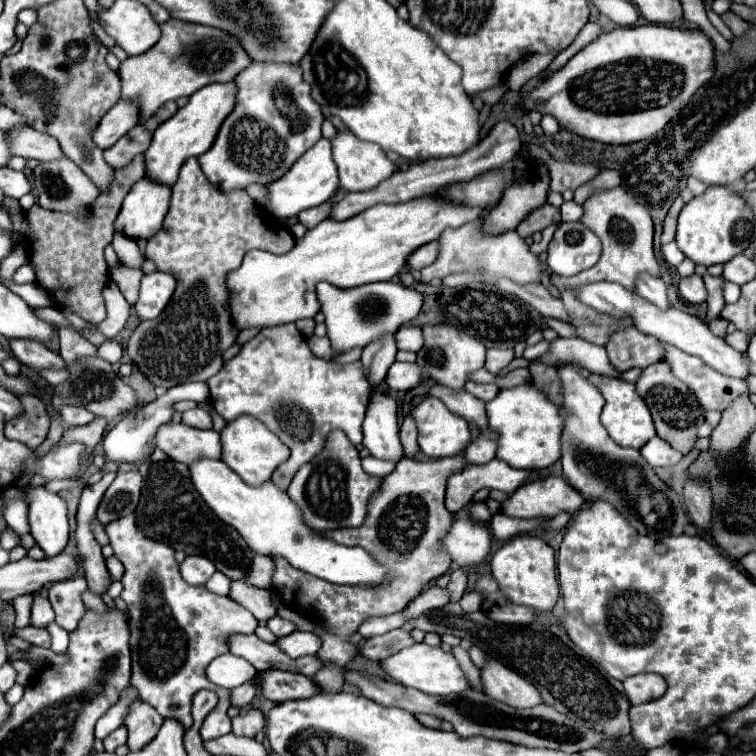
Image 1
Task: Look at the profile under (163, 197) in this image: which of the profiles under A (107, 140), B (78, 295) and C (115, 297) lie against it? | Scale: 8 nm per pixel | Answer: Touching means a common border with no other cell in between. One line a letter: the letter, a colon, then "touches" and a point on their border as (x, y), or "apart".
A: apart
B: touches (123, 201)
C: apart

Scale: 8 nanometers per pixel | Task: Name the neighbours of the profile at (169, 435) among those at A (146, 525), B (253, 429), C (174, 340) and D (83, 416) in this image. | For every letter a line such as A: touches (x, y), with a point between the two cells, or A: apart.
A: touches (172, 458)
B: touches (221, 445)
C: apart
D: apart

